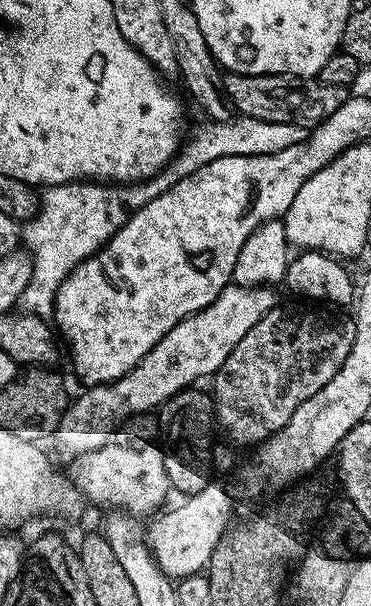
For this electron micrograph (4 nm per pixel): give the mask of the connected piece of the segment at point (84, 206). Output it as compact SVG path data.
M247 115L230 117L225 121L205 121L199 127L189 128L184 142L178 148L169 167L152 178L129 185L107 185L102 181L75 181L45 188L41 192L38 214L25 220L20 239L32 252L32 277L20 300L23 312L49 320L54 314L54 302L60 285L88 257L95 255L115 233L124 226L129 216L139 211L148 201L160 197L176 181L196 173L200 165L216 161L216 157L267 155L280 153L290 145L300 145L306 139L307 128L287 123L260 121Z

